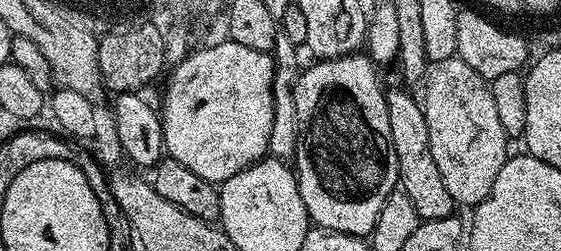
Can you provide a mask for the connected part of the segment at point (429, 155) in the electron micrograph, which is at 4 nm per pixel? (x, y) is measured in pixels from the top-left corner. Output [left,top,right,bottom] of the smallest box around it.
[386,87,457,221]

